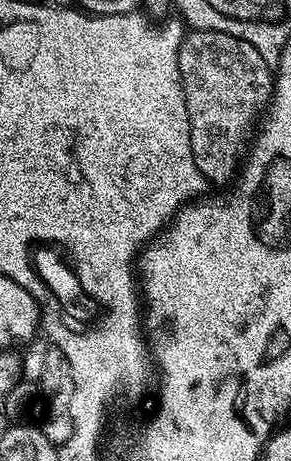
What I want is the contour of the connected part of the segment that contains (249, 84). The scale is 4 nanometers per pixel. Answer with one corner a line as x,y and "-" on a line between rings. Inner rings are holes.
217,27
187,31
180,42
178,61
182,75
182,89
186,95
186,109
190,115
192,158
200,174
211,185
226,183
229,185
243,163
252,140
252,133
256,128
256,121
267,111
270,98
274,95
271,65
266,64
256,46
252,46
242,37
236,37
227,30
219,30

